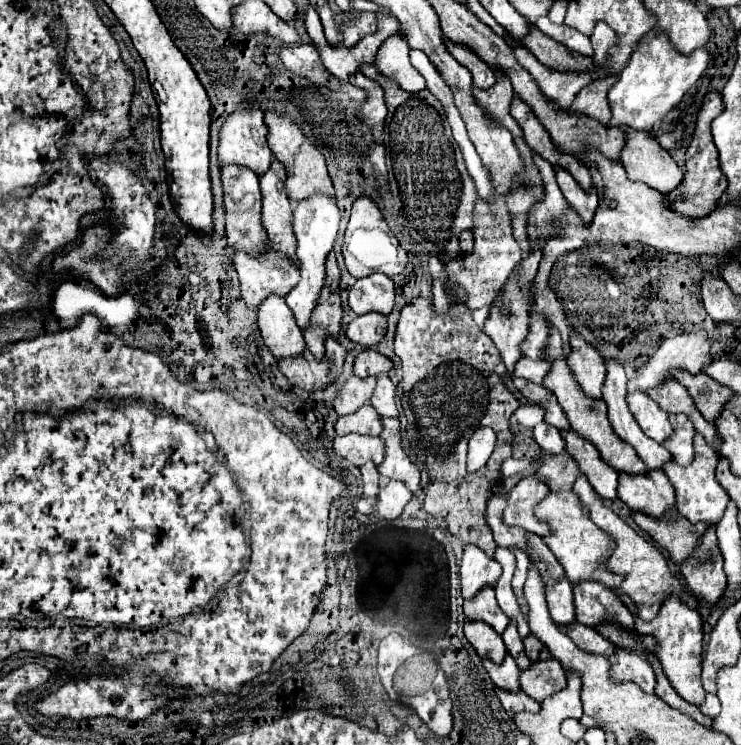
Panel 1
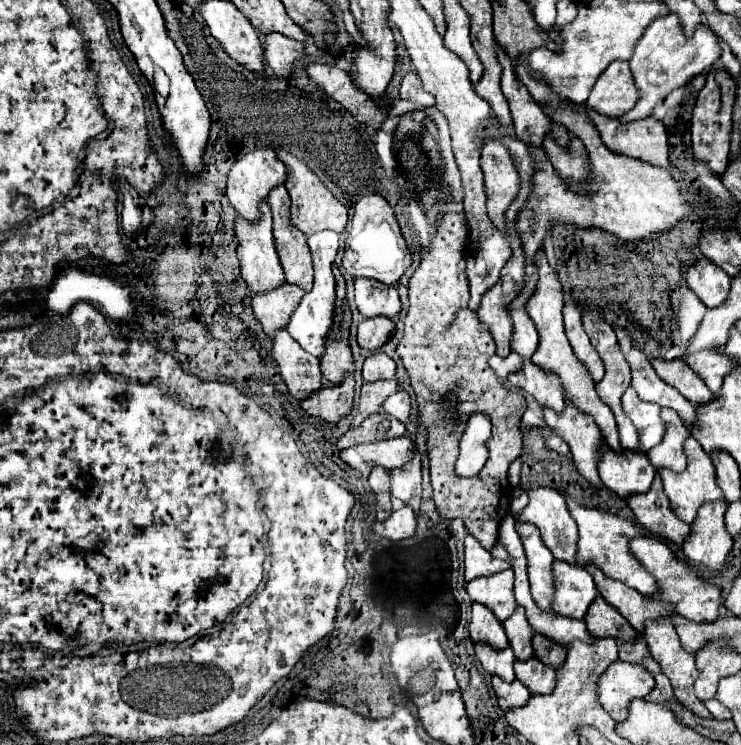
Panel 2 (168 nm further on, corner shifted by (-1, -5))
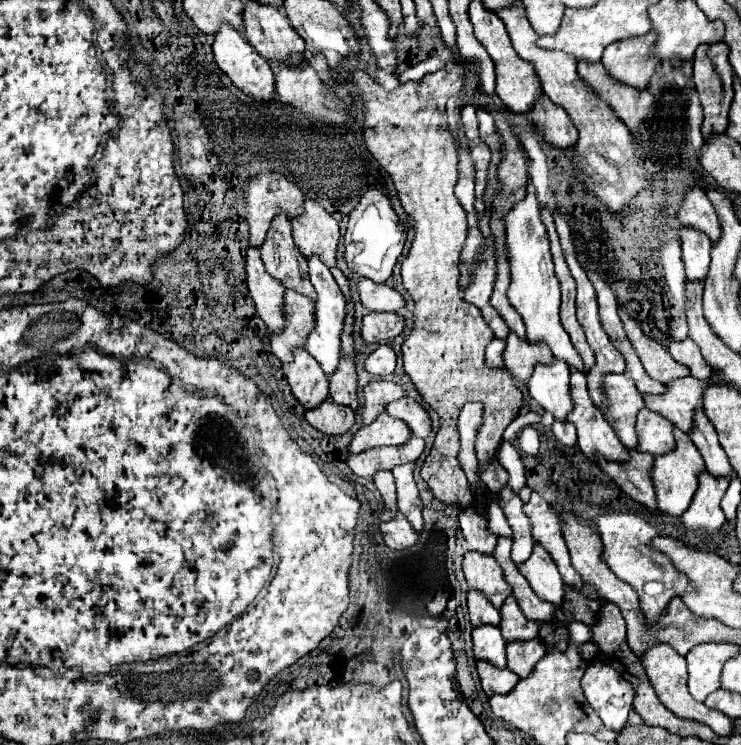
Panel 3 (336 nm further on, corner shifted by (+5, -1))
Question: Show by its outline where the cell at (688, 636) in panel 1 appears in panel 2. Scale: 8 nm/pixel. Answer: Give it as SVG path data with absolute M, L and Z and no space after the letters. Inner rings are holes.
M665 617L665 619L659 619L659 621L647 621L647 623L645 623L645 631L643 631L643 641L647 643L647 649L649 649L651 657L659 663L661 671L669 677L671 687L673 687L673 691L675 691L675 699L677 699L685 709L693 711L695 715L699 715L699 717L711 717L711 713L707 711L707 707L705 707L705 705L695 697L695 693L693 693L693 683L695 683L697 675L699 675L699 671L697 671L697 667L695 667L695 655L689 655L689 653L683 649L681 641L679 641L679 635L677 635L677 631L675 631L675 627L673 627L673 623L671 623L671 619Z

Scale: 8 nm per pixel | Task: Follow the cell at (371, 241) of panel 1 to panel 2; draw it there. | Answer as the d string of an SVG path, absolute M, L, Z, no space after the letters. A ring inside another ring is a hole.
M365 195L355 205L355 215L351 221L351 231L345 241L343 267L353 277L367 277L381 281L385 285L395 285L405 269L411 265L411 253L399 231L393 207L381 195Z

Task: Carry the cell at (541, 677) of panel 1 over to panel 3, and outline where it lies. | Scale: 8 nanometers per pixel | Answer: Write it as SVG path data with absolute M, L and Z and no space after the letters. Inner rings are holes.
M539 639L525 643L507 643L507 667L521 679L527 679L537 661L545 655L545 645Z

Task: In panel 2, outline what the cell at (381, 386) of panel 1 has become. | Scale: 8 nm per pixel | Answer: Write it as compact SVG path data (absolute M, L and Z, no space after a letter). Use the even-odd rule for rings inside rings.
M399 391L395 395L391 395L391 399L387 399L387 403L383 403L383 411L393 415L395 419L399 419L401 423L409 423L411 421L411 399L407 391Z

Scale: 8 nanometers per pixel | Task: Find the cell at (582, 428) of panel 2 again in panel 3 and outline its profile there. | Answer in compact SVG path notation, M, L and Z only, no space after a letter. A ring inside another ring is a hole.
M563 361L551 365L537 365L535 373L527 381L529 395L549 411L557 421L565 423L573 411L573 399L569 395L569 367Z

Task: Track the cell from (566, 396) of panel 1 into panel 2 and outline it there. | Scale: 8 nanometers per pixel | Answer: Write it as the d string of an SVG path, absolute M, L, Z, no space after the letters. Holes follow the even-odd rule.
M539 249L535 253L535 265L537 265L537 271L539 271L539 281L537 281L537 287L535 287L535 293L529 297L527 301L527 313L529 317L533 319L535 327L537 327L537 333L539 333L539 347L537 351L533 353L533 359L535 365L539 365L541 369L545 371L553 371L561 377L563 381L563 391L565 395L571 397L571 403L575 407L579 407L583 413L589 413L595 423L599 425L601 429L601 435L603 439L615 449L615 451L621 451L621 445L619 445L619 435L617 435L617 427L615 427L615 419L613 419L613 413L611 409L599 399L597 391L595 391L595 383L587 371L587 367L575 357L569 341L567 341L567 335L563 331L563 289L561 289L561 283L559 283L559 277L557 273L553 271L553 267L549 265L547 257L545 257L545 251Z

